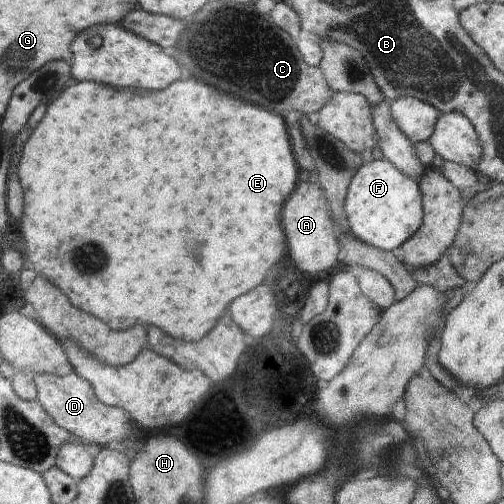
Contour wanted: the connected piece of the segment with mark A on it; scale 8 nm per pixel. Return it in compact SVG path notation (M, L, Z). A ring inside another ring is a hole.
M315 179L298 184L298 192L294 192L294 196L290 196L290 204L286 204L286 216L282 216L282 224L286 224L286 236L290 244L289 260L294 262L294 266L312 276L328 272L336 266L341 243L334 236L334 226L328 214L324 190Z

